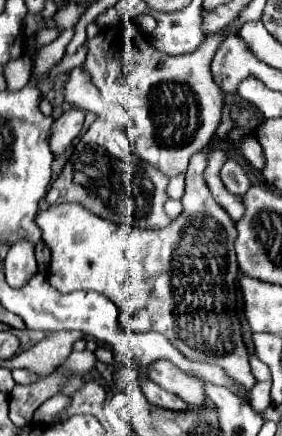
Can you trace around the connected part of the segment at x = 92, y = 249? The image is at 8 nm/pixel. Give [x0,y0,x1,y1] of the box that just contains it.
[35,152,257,392]

